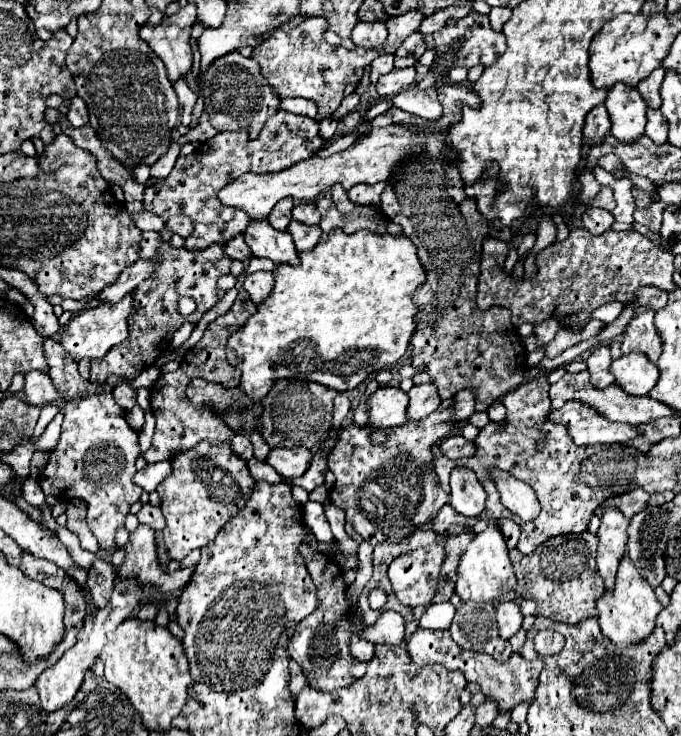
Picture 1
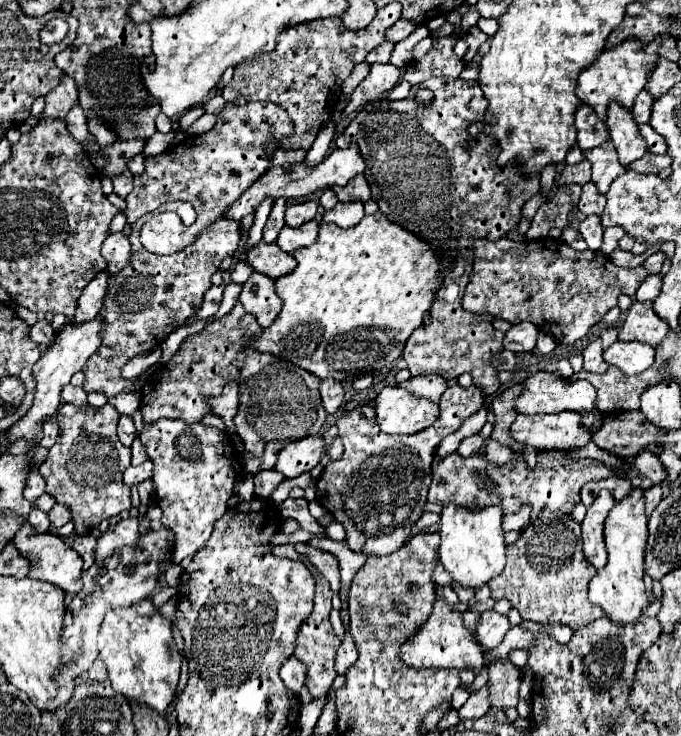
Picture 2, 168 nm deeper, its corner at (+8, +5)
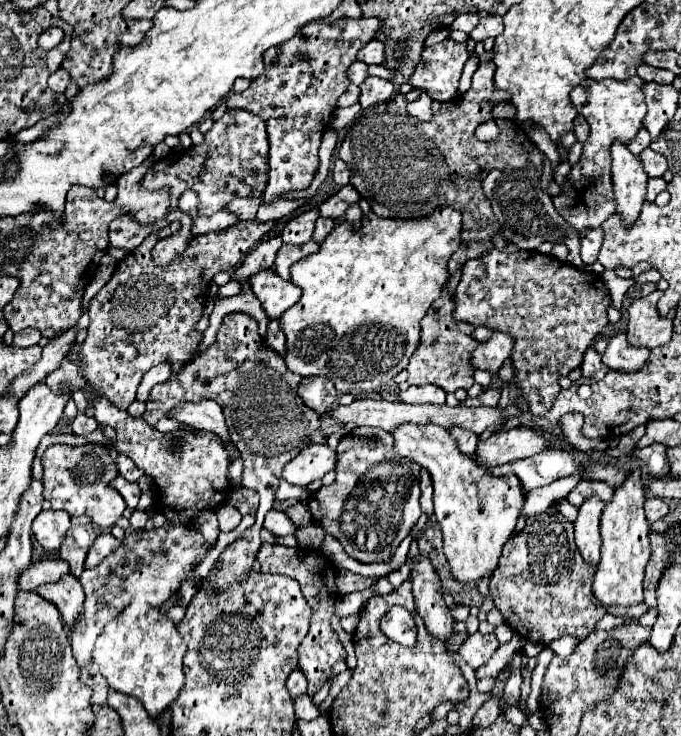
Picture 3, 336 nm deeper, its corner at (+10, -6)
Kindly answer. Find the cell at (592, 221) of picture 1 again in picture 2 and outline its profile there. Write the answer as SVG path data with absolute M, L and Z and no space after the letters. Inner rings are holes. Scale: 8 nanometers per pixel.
M587 216L581 226L579 226L579 232L581 236L585 238L587 246L597 252L597 248L601 246L601 238L603 238L603 228L601 228L601 220L599 216Z

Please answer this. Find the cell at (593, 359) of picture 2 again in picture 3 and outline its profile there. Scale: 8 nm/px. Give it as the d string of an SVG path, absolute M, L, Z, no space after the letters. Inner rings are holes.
M593 347L587 349L581 369L583 369L583 377L587 377L587 379L595 379L595 381L603 379L603 377L607 375L607 371L609 371L609 369L601 363L601 355L599 355Z

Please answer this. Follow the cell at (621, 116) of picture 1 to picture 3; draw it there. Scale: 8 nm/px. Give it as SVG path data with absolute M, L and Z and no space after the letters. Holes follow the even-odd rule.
M615 141L611 145L611 157L613 157L613 191L617 201L617 213L623 217L625 225L631 225L645 201L645 187L647 187L647 175L641 167L641 159L633 153L629 153L627 145L621 141Z

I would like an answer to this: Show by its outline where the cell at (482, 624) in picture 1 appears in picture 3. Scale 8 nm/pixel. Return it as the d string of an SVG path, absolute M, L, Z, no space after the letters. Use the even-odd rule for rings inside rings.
M517 655L513 656L513 670L509 681L505 683L505 703L507 705L517 705L519 697L521 697L521 683L523 683L523 675L521 675L521 658Z

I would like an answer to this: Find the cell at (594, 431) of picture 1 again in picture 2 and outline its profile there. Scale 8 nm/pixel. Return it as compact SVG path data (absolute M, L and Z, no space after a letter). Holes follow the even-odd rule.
M577 412L559 414L539 414L523 416L519 414L511 424L511 438L521 444L553 448L553 446L583 446L591 440L591 432L581 426L581 416Z

